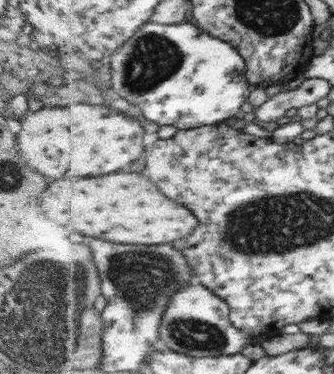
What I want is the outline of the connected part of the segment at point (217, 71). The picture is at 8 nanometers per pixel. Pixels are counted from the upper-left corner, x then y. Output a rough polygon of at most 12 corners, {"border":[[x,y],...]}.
{"border":[[148,23],[111,57],[115,94],[191,130],[254,86],[233,45]]}

